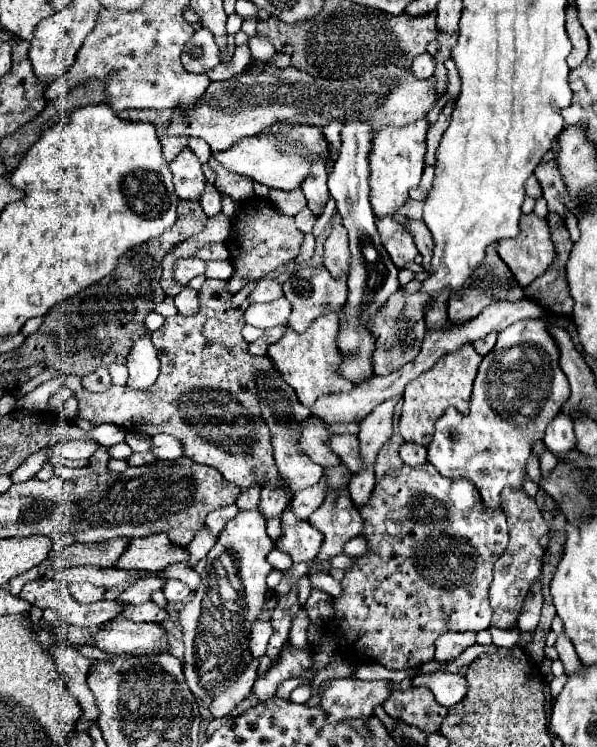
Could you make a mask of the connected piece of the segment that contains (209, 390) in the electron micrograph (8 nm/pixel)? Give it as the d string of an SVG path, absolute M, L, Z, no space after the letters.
M206 279L200 289L200 303L202 309L198 315L168 317L166 323L152 333L152 343L158 351L162 367L158 381L150 391L134 391L130 387L118 385L112 385L102 393L82 389L80 393L76 393L78 417L88 419L92 425L114 423L126 429L128 433L132 431L148 437L156 433L174 435L184 443L186 457L190 457L194 463L216 467L226 477L226 481L236 483L240 489L246 489L252 483L278 483L280 477L272 455L270 431L260 415L256 385L256 377L268 371L276 371L276 365L270 357L254 357L248 353L248 341L240 335L242 327L246 325L246 319L240 307L232 303L232 295L226 291L226 281Z

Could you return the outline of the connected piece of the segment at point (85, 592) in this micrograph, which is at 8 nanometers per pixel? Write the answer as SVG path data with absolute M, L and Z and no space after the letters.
M72 583L70 593L78 603L94 603L104 599L104 589L92 583Z

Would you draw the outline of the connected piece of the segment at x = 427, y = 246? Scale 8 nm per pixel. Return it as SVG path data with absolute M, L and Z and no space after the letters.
M408 219L406 225L410 227L412 235L414 235L414 241L420 249L420 255L422 255L422 267L430 267L430 259L432 259L432 251L434 251L434 241L432 241L432 235L428 231L428 227L424 225L424 221L412 221Z

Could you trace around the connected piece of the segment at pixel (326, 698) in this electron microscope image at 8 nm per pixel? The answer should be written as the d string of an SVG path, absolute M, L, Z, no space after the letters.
M354 677L348 679L334 679L328 689L322 691L322 703L320 707L328 711L330 721L348 721L348 719L368 719L374 711L374 707L382 705L390 693L394 691L390 681L360 681Z

